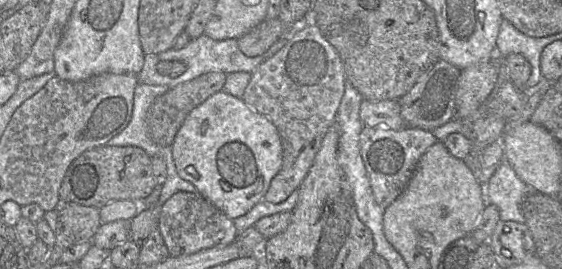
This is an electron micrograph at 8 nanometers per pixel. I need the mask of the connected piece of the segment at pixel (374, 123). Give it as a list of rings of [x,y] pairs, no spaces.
[[[363,100],[360,119],[365,127],[386,127],[392,130],[405,128],[400,114],[399,100]]]

